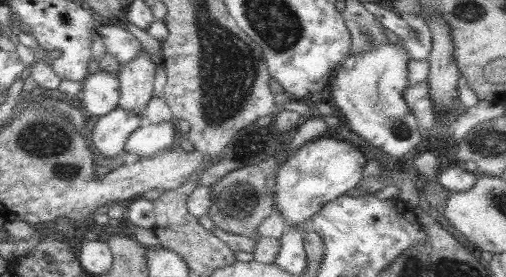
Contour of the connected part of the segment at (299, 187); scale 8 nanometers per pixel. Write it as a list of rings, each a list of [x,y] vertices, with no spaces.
[[[330,136],[315,138],[306,143],[294,156],[291,156],[279,169],[277,175],[277,186],[275,190],[275,208],[277,208],[286,219],[289,226],[303,226],[330,201],[345,196],[348,190],[358,185],[362,173],[365,170],[365,162],[368,161],[362,152],[354,145],[338,141]]]

